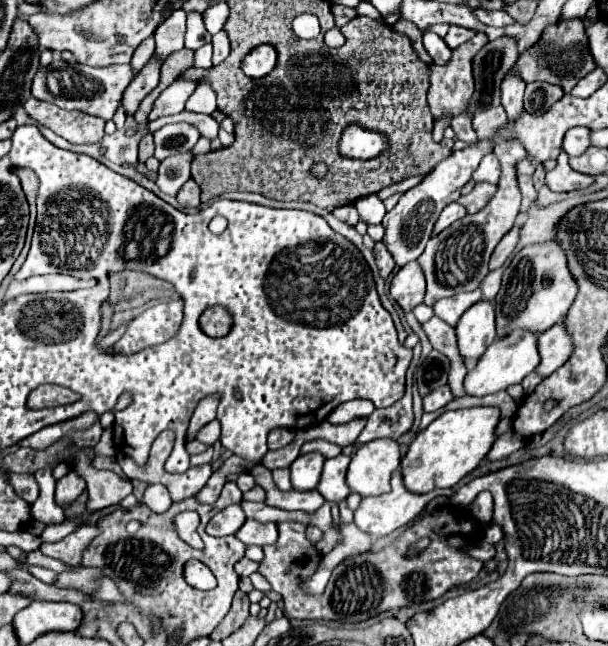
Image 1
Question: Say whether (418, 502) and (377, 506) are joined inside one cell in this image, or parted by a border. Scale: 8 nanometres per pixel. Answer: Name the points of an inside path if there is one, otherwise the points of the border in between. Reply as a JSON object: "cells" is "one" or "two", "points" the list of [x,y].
{"cells":"one","points":[[403,501]]}

